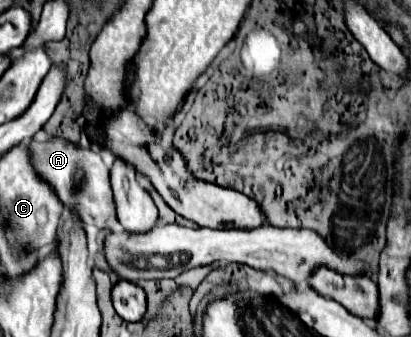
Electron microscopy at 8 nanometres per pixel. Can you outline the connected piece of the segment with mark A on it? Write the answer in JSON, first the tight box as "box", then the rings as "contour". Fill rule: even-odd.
{"box":[29,137,115,229],"contour":[[[51,137],[47,141],[33,139],[29,143],[29,153],[33,159],[33,169],[43,181],[53,187],[63,207],[73,211],[85,225],[95,225],[103,229],[115,207],[109,187],[109,169],[105,167],[101,155],[95,153],[89,143],[73,143],[63,137]],[[77,173],[81,173],[79,179]]]}

